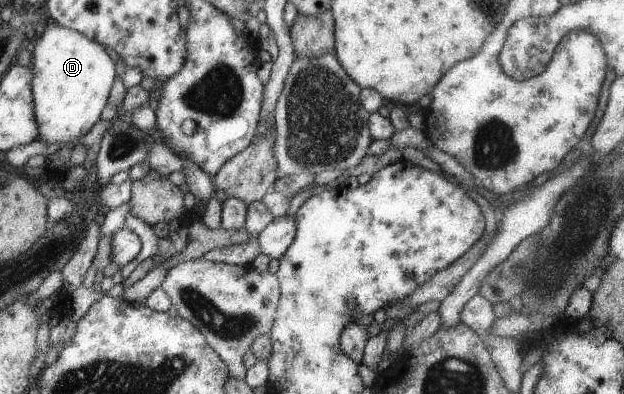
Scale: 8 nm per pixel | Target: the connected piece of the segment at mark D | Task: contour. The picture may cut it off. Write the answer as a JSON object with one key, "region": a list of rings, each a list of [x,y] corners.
{"region":[[[52,21],[48,22],[48,26],[41,37],[36,39],[30,62],[32,63],[29,68],[31,71],[31,105],[33,121],[37,128],[37,135],[34,140],[40,141],[46,146],[55,144],[75,145],[78,143],[78,139],[86,135],[96,123],[107,103],[116,76],[115,63],[108,57],[102,46],[87,39],[84,35],[58,26]]]}

